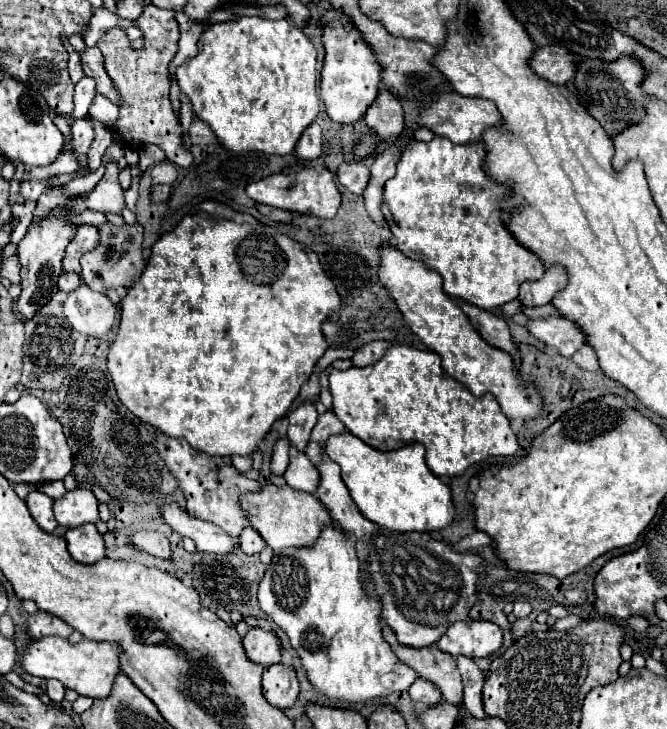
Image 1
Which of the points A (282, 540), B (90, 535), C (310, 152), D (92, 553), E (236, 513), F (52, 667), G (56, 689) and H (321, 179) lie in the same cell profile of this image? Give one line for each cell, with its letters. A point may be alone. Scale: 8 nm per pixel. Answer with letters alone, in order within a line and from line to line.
A
B D
C
E
F
G
H

